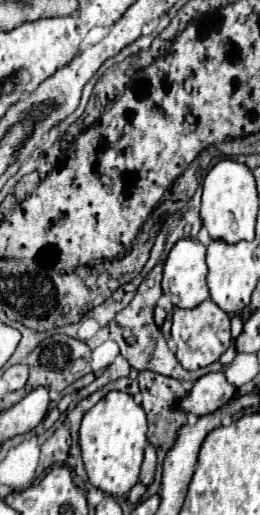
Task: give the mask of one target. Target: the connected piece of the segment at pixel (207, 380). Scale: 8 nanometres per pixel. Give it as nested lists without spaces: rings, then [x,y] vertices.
[[[207,373],[193,383],[191,391],[187,391],[185,397],[177,401],[177,409],[203,417],[215,413],[221,405],[225,405],[235,395],[235,391],[237,387],[227,383],[223,373]]]

